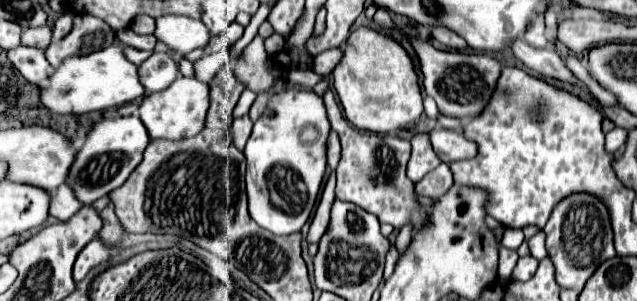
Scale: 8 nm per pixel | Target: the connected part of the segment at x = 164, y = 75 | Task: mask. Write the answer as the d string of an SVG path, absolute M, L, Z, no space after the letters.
M153 53L147 61L139 65L139 81L149 93L167 89L179 73L179 65L167 53Z

